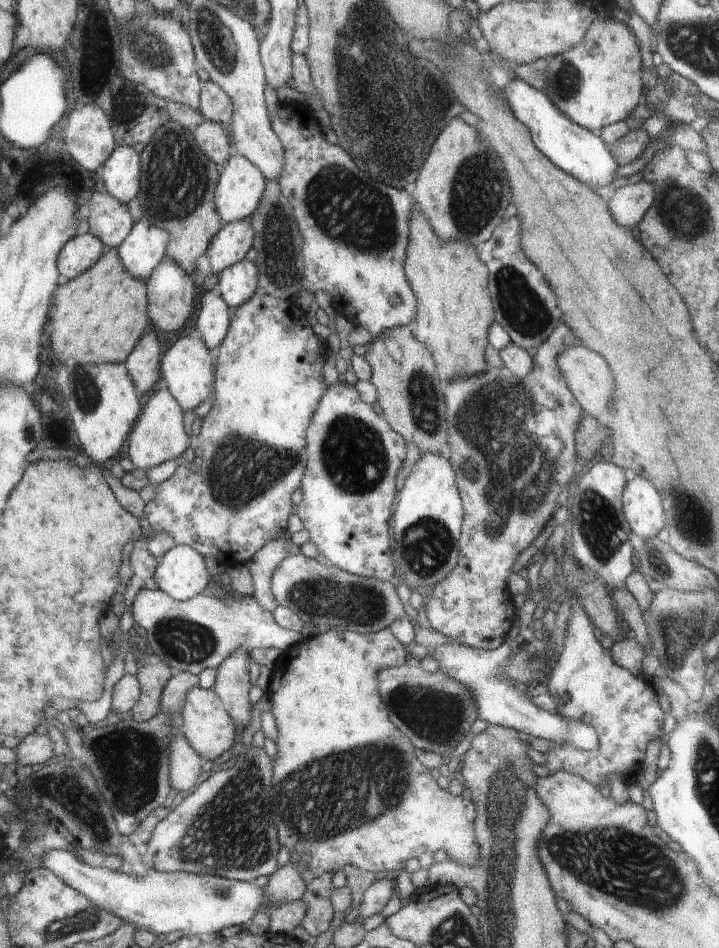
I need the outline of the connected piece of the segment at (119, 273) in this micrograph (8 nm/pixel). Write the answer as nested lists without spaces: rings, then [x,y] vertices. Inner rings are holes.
[[[113,248],[101,256],[88,271],[76,278],[65,280],[57,292],[57,304],[54,307],[52,326],[52,348],[58,358],[64,362],[74,356],[74,364],[89,365],[100,363],[124,363],[134,352],[144,328],[148,326],[146,316],[146,284],[144,279],[131,275],[119,257],[119,250]]]

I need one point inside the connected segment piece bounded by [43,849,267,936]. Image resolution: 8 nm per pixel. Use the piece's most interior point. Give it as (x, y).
(162, 902)

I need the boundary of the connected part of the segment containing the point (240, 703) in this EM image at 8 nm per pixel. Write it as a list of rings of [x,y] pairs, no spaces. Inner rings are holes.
[[[238,649],[217,668],[217,677],[212,687],[242,732],[252,722],[252,704],[248,695],[251,689],[249,664],[249,653]]]

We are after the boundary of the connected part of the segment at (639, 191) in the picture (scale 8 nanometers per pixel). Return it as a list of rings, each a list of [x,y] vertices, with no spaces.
[[[644,180],[625,185],[614,192],[607,207],[616,224],[631,232],[653,205],[654,193],[651,183]]]

